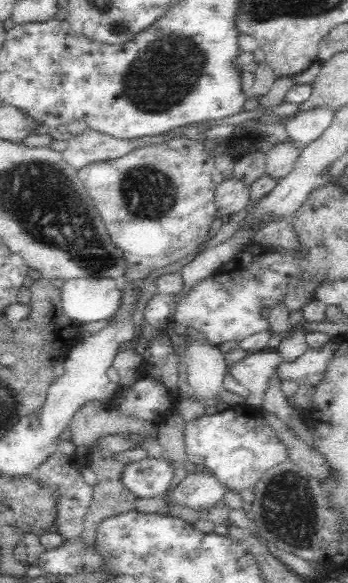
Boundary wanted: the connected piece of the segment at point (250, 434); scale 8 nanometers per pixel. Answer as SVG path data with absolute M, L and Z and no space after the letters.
M246 402L211 416L203 415L184 422L183 430L187 460L200 469L211 469L225 489L237 490L239 493L251 489L265 471L287 460L285 445L279 443L273 429L266 424L264 415L259 408Z

